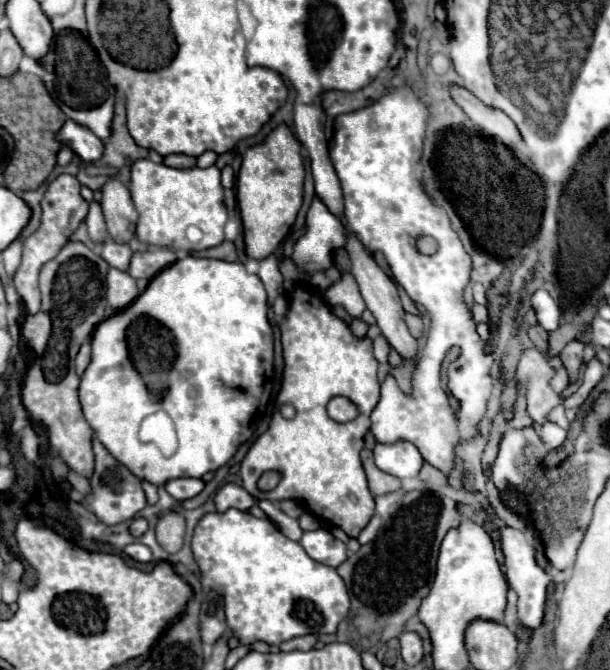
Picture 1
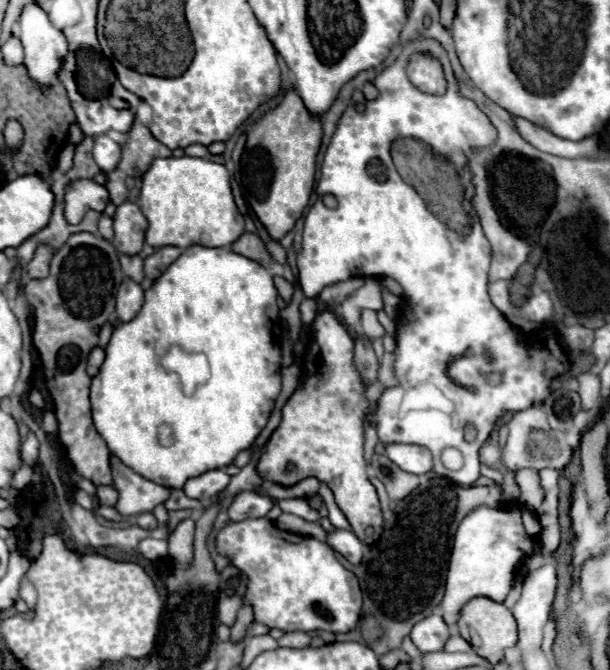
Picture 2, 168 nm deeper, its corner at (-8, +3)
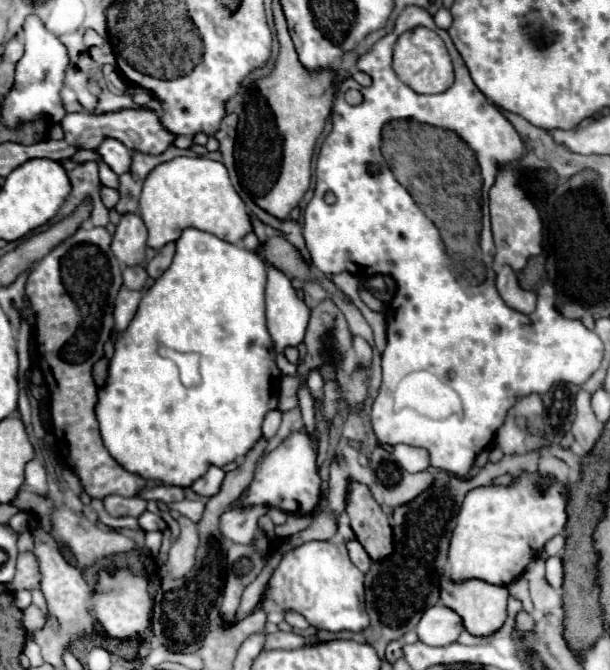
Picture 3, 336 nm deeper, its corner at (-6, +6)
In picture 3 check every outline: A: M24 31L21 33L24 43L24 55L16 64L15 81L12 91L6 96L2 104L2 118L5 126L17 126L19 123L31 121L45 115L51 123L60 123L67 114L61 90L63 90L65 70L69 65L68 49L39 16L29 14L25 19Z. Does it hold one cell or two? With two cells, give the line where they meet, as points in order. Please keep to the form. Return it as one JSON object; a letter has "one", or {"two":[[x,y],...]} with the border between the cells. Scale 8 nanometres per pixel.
{"A":"one"}

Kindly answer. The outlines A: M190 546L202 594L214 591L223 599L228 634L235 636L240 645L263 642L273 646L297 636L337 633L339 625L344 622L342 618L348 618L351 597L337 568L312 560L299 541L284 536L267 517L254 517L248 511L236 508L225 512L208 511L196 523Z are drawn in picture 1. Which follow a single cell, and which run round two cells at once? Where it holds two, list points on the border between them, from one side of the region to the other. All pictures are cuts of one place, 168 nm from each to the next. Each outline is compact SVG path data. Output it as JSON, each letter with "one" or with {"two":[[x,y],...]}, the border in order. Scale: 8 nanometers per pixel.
{"A":"one"}

